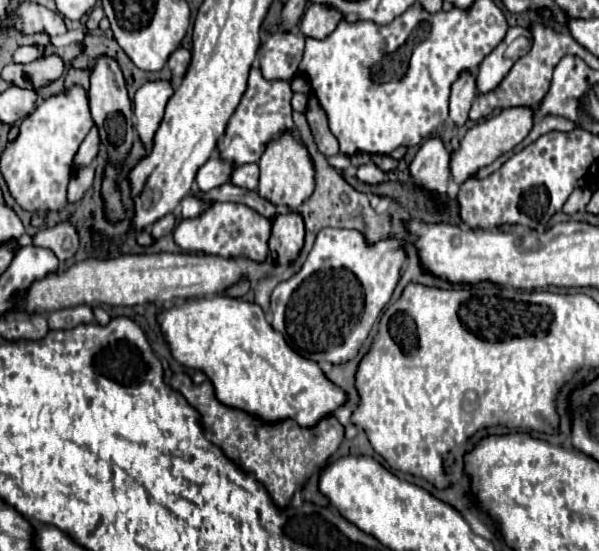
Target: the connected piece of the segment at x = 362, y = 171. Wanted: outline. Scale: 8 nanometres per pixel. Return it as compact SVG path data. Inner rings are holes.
M365 163L365 165L357 167L357 179L363 183L375 185L375 183L381 183L383 177L385 177L385 173L375 163Z

